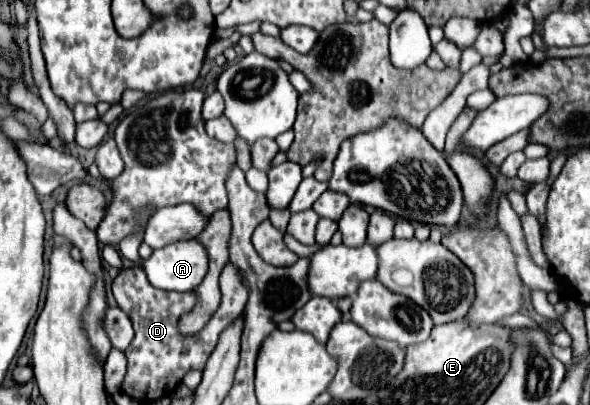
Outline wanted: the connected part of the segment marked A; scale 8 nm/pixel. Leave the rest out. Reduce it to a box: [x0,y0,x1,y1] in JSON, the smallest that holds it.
[142,240,208,292]

